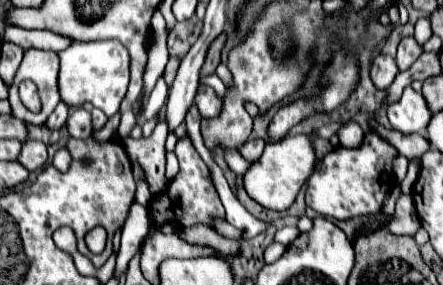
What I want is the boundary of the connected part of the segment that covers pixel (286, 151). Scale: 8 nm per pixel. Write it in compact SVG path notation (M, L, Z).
M306 134L294 138L286 136L280 142L266 144L262 156L250 164L250 168L244 172L242 178L244 190L254 202L258 202L268 210L286 210L294 202L298 190L308 180L314 166L316 166L316 156L314 156L312 140Z

